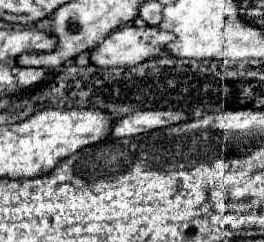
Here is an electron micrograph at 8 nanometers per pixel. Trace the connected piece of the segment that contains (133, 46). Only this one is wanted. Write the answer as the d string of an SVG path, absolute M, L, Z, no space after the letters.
M121 27L109 33L101 45L91 49L95 67L131 67L163 53L163 45L173 41L173 33L153 27Z

